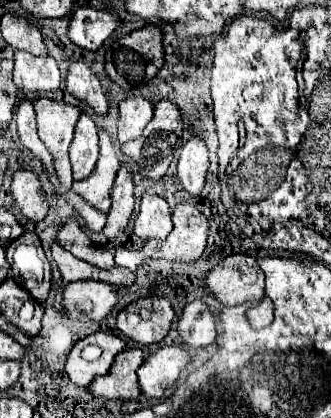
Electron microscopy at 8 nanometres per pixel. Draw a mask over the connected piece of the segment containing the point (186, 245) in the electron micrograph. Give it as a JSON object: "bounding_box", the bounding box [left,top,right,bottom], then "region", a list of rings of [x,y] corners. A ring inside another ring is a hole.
{"bounding_box":[143,203,207,263],"region":[[[179,203],[173,209],[173,231],[165,241],[149,239],[143,253],[151,259],[167,259],[179,263],[191,263],[201,257],[207,243],[207,219],[191,203]]]}

